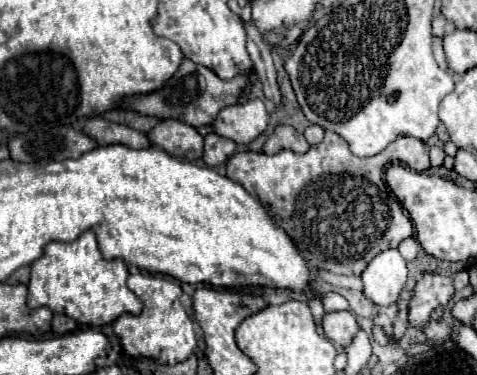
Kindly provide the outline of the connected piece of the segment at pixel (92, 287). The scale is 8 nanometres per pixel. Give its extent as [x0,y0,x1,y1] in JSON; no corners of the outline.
[29,232,141,328]

